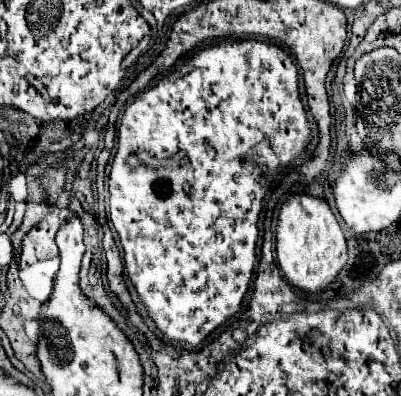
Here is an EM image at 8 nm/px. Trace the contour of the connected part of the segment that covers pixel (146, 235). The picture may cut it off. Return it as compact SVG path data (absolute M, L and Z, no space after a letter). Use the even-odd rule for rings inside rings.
M247 40L247 42L221 42L217 46L205 46L201 52L197 52L193 58L189 58L189 64L197 70L177 70L171 76L165 76L155 88L149 88L147 92L139 94L133 104L123 112L121 126L119 126L119 142L117 142L117 154L111 164L109 172L109 218L119 234L121 246L123 246L123 258L125 258L125 270L133 286L137 288L143 304L147 306L149 316L153 318L155 326L165 334L169 340L185 342L189 346L199 346L215 328L219 328L223 322L227 322L233 314L239 312L241 300L245 292L249 290L251 274L255 268L255 242L257 242L257 220L261 212L261 200L263 200L263 186L261 180L257 180L261 174L265 174L265 160L263 158L249 158L243 160L245 154L257 146L263 136L269 138L271 150L277 158L283 158L283 162L295 162L305 152L305 146L311 140L311 130L307 124L305 106L299 98L299 70L292 56L279 46L259 42L259 40ZM175 154L179 154L179 160L173 168L151 168L143 160L143 156L155 158L155 160L167 160ZM183 184L189 184L189 192L185 192Z

